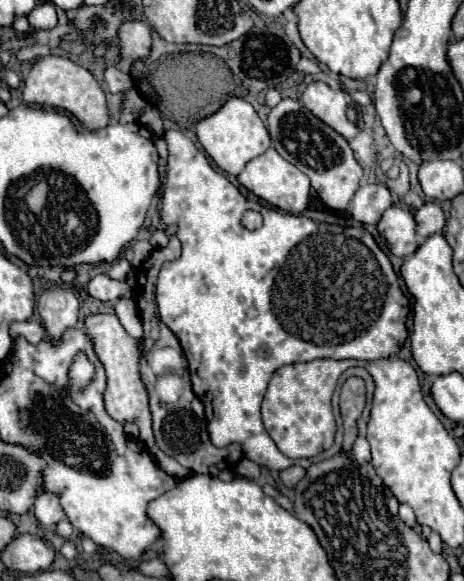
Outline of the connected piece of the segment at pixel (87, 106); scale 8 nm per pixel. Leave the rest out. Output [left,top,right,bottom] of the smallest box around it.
[22,56,108,130]

